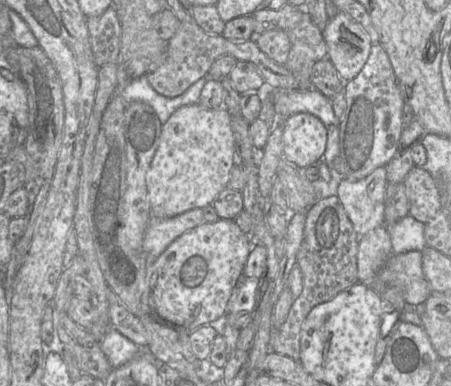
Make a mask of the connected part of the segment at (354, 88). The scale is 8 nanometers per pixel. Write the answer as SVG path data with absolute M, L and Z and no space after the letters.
M380 43L373 44L359 74L344 85L345 111L339 119L339 154L332 164L333 180L360 180L376 168L386 166L398 149L402 132L404 100L388 54Z

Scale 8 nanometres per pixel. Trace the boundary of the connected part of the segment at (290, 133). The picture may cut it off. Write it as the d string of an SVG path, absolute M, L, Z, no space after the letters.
M297 113L283 121L283 158L298 169L318 164L326 149L327 130L310 113Z

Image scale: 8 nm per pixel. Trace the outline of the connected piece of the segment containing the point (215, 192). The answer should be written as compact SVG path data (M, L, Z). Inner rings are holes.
M199 103L180 107L162 125L159 146L147 173L152 217L172 218L212 205L228 186L235 155L232 117L225 107L208 109Z

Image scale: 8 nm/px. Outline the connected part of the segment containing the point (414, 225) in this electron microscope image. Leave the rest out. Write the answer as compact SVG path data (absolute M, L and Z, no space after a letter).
M410 215L397 220L393 224L385 224L390 236L394 254L409 251L421 251L427 247L424 228L425 224Z

